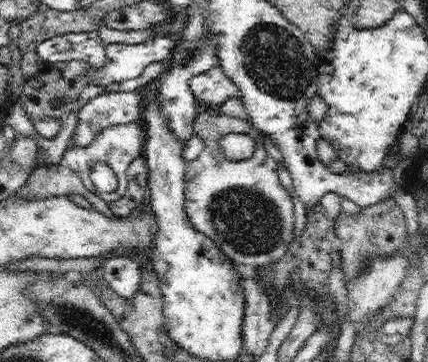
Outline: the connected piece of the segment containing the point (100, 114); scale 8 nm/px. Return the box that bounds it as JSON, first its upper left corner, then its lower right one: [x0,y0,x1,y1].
[71,86,146,147]

